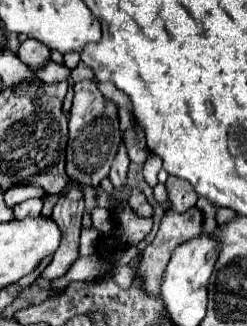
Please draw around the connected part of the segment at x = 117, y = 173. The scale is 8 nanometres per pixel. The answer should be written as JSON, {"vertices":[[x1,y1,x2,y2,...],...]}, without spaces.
{"vertices":[[122,144,120,150,118,150,118,154,116,154,116,158,114,158,114,162,112,162,112,170,110,170,110,174,108,174,114,190,122,190,122,188,124,188,128,164,130,164,130,160,128,160,126,148,124,148,124,144]]}

